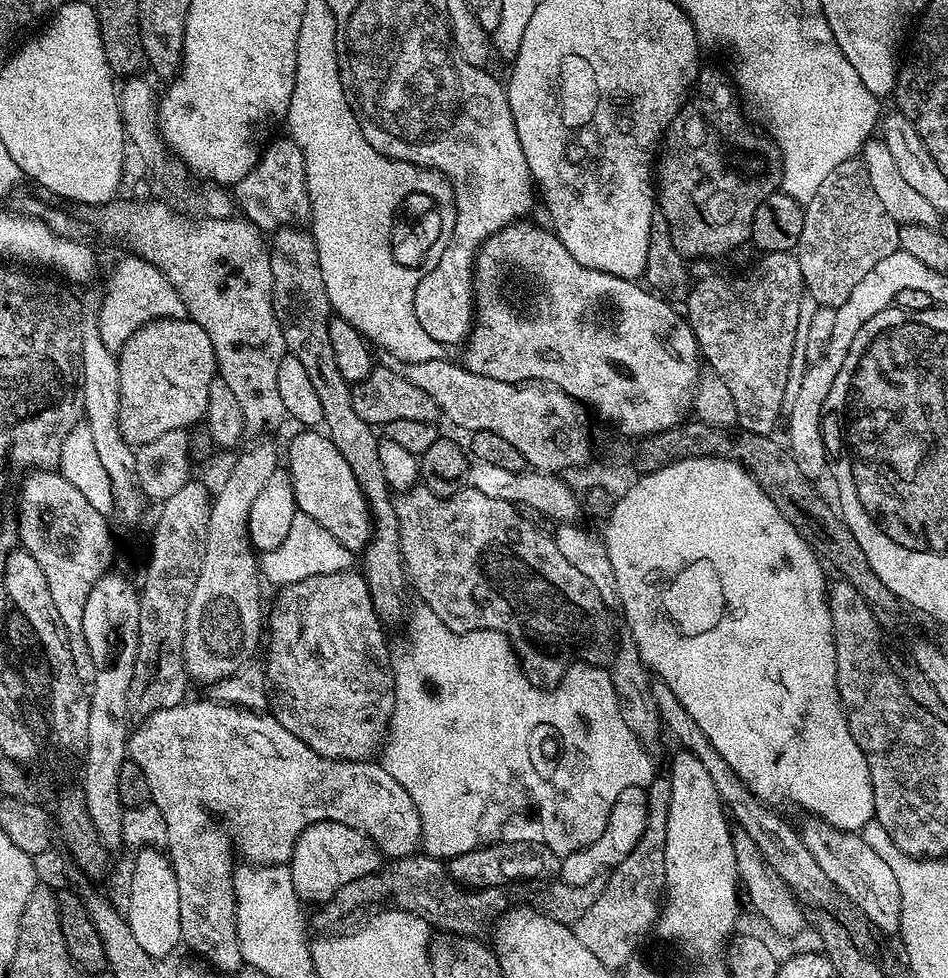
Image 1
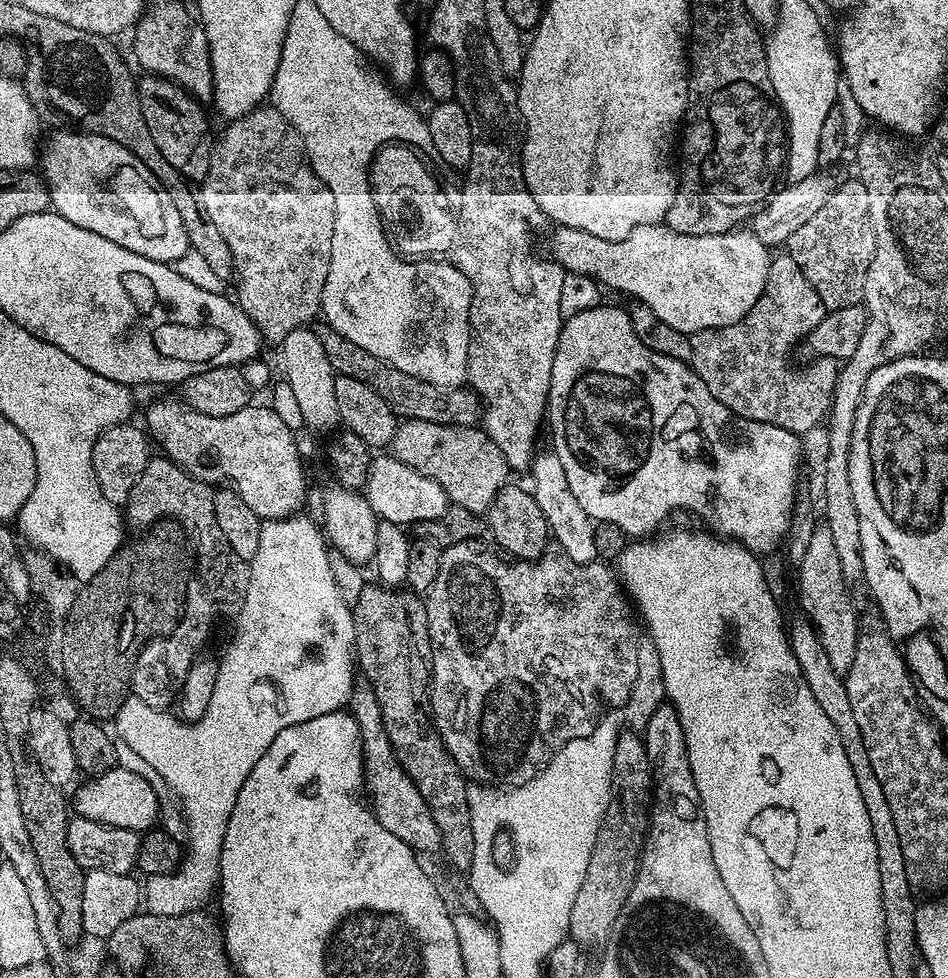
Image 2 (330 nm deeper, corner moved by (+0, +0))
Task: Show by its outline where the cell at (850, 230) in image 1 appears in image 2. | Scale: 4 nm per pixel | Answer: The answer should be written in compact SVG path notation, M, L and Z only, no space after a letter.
M856 178L833 190L826 206L822 206L822 210L818 210L810 222L794 230L786 245L787 255L798 262L802 274L806 274L806 282L818 290L818 298L822 298L824 307L828 310L859 305L863 301L866 274L870 270L870 262L874 262L875 249L874 222L870 222L870 194L866 194L866 186L862 186Z

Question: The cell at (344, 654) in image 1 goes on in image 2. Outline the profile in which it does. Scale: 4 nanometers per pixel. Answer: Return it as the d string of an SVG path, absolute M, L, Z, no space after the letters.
M360 682L352 689L350 711L358 722L360 737L364 743L364 792L372 812L402 842L412 847L413 853L440 852L440 835L438 826L434 826L434 818L430 818L430 806L418 794L418 786L406 774L406 770L398 762L394 750L390 746L390 738L386 734L386 726L382 722L382 710L378 706L378 698L367 683Z

